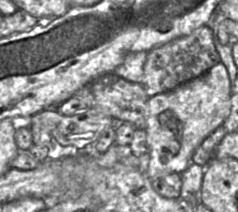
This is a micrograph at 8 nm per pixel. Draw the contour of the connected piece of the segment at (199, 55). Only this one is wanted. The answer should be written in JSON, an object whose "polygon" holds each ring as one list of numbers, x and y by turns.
{"polygon":[[210,24,201,26,189,35,173,39,147,52,144,64,144,89,149,98,171,91,206,73,219,62,221,59,214,44,213,29]]}

